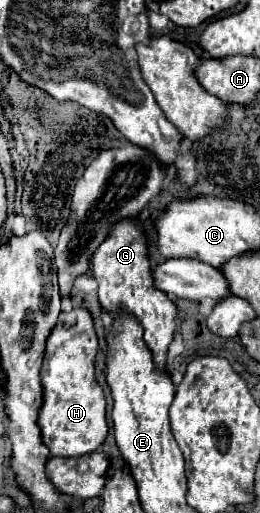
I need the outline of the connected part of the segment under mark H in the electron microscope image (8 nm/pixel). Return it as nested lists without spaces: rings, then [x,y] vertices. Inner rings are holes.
[[[87,309],[61,313],[53,333],[49,335],[43,361],[43,407],[39,411],[39,427],[43,443],[57,457],[83,457],[99,449],[107,437],[105,397],[95,381],[97,335]]]

